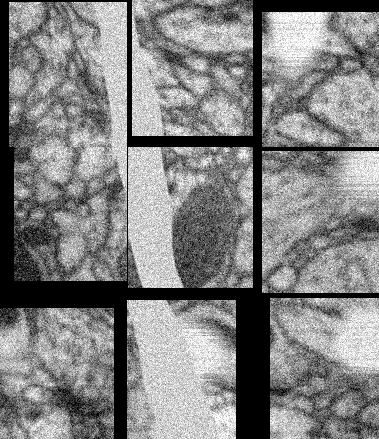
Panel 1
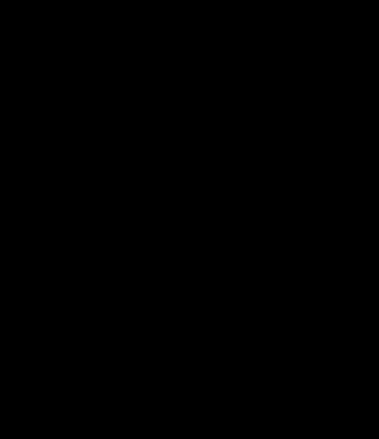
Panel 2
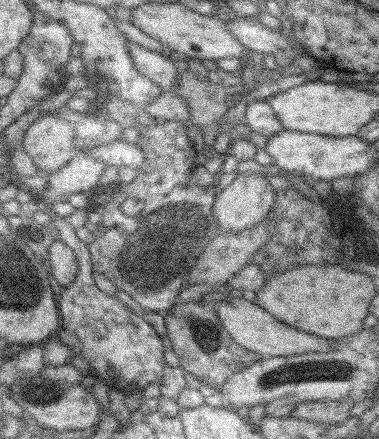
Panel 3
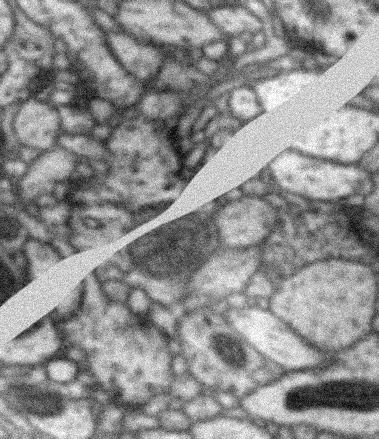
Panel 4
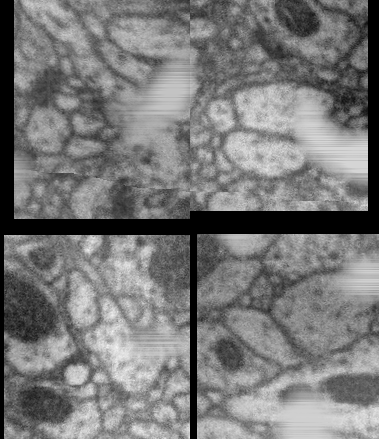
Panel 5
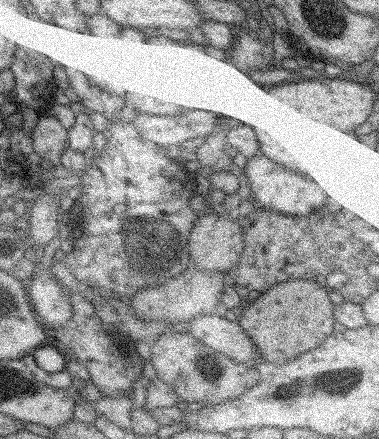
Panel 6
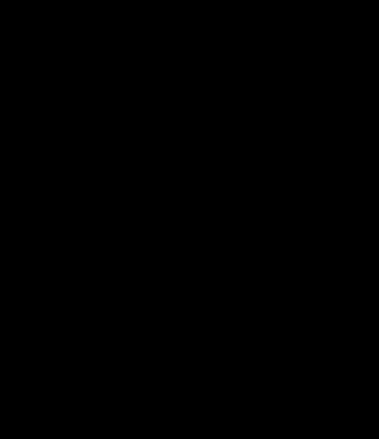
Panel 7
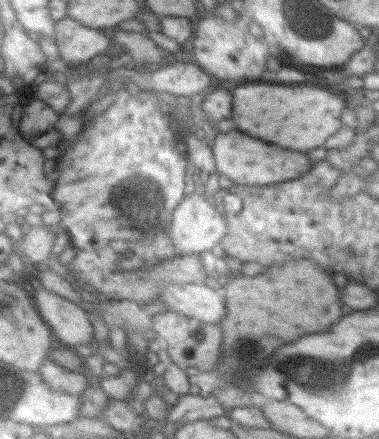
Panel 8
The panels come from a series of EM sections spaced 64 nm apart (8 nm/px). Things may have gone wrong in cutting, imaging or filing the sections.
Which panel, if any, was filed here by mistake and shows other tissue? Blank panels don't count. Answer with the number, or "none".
none

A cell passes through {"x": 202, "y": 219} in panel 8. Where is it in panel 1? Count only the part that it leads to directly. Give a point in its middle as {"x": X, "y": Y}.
{"x": 275, "y": 195}

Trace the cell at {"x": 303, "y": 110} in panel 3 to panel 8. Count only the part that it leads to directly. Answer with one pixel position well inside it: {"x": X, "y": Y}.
{"x": 301, "y": 118}

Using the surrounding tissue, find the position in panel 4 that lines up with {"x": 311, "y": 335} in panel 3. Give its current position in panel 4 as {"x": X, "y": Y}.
{"x": 328, "y": 346}

